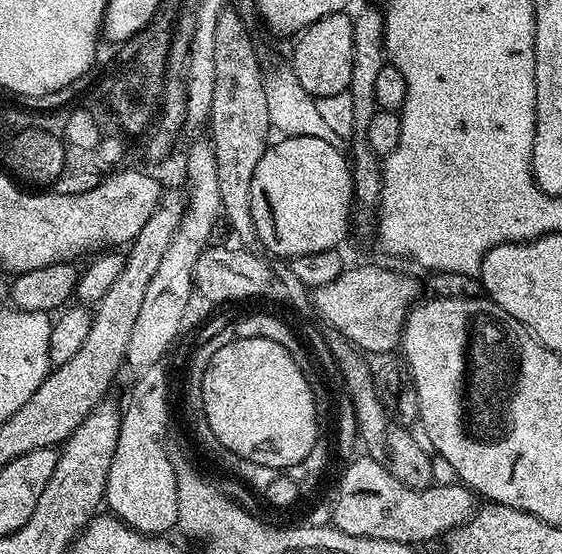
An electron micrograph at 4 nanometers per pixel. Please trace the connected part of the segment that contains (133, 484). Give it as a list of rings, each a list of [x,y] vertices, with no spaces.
[[[165,365],[148,366],[134,382],[130,390],[130,399],[122,413],[122,428],[120,440],[116,444],[116,456],[112,460],[112,468],[108,470],[108,484],[104,506],[124,523],[131,526],[136,532],[147,536],[162,536],[165,530],[174,530],[178,525],[178,489],[176,488],[175,459],[166,455],[166,425],[170,422],[170,378],[166,375]]]

